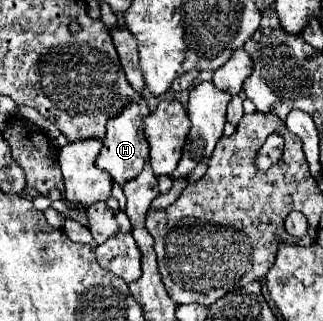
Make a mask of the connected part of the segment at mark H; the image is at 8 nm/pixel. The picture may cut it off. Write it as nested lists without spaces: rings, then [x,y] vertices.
[[[143,99],[139,105],[131,103],[127,109],[121,111],[121,115],[117,115],[115,119],[111,119],[107,123],[107,137],[103,141],[103,149],[95,161],[95,165],[99,165],[99,169],[107,171],[113,179],[113,183],[117,185],[125,185],[127,181],[135,179],[143,167],[145,167],[145,161],[149,159],[149,145],[147,145],[147,139],[143,135],[143,119],[149,115],[149,107],[147,107],[147,101]]]

